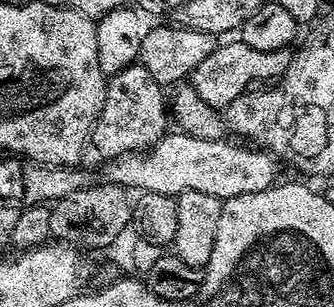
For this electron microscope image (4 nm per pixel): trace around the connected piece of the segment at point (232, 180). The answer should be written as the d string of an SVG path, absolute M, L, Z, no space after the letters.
M173 131L148 150L127 152L125 155L104 160L99 169L100 177L78 166L44 165L42 162L26 162L23 165L23 201L28 205L55 203L63 196L85 187L92 187L103 180L131 191L145 189L151 195L179 196L183 191L207 193L226 201L241 195L268 192L277 171L276 160L268 152L228 141L194 138L183 132Z

